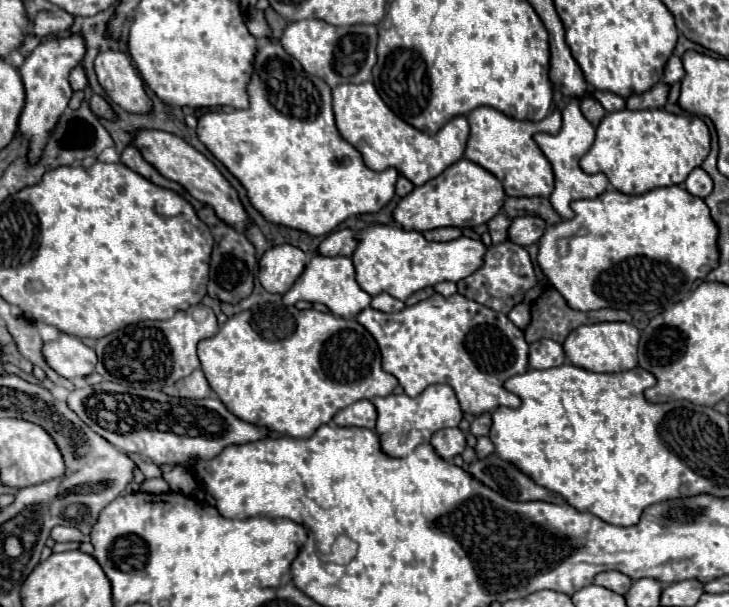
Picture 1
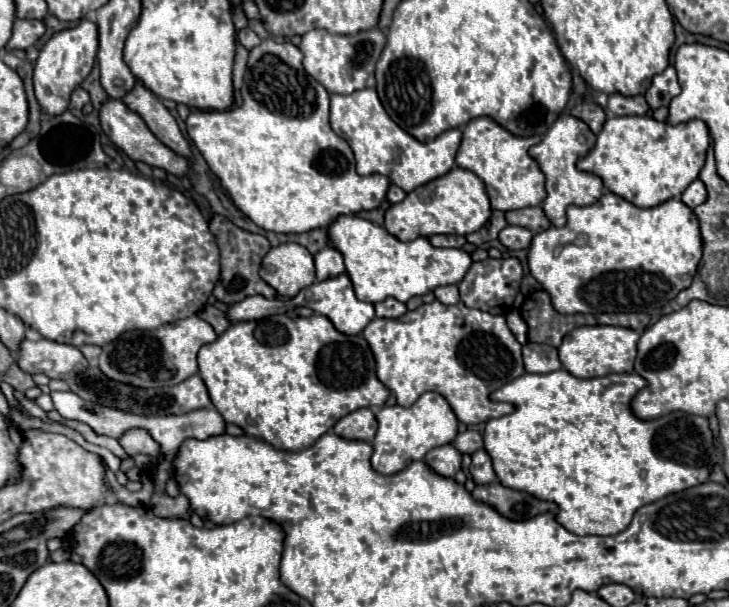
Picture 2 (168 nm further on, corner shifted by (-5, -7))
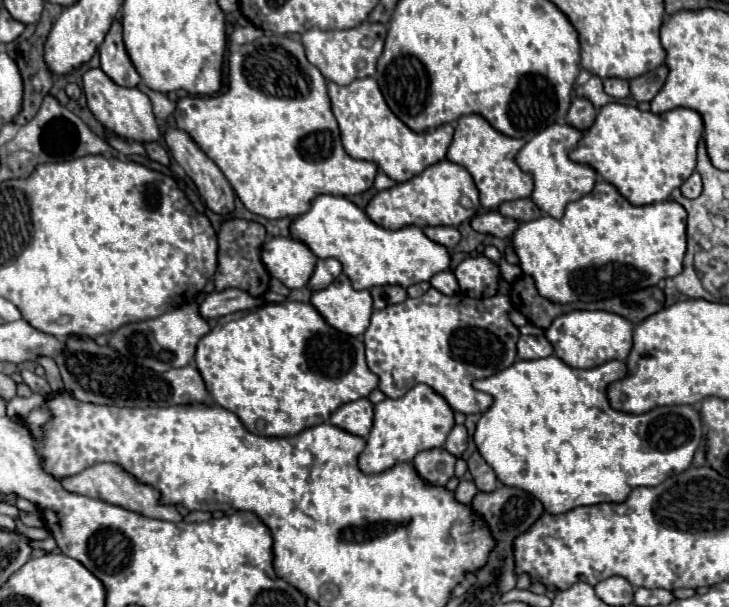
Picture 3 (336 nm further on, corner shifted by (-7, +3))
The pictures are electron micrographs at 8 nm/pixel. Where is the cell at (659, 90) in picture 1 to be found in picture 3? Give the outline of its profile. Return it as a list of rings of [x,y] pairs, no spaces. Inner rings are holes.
[[[604,78],[604,92],[614,96],[614,98],[626,98],[630,94],[630,88],[628,88],[628,80],[622,80],[622,78]]]

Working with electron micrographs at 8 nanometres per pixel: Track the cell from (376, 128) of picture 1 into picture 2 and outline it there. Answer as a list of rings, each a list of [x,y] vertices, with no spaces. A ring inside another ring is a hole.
[[[374,88],[358,90],[348,96],[332,94],[330,124],[332,130],[350,144],[356,156],[358,174],[362,176],[384,174],[406,192],[416,190],[418,186],[424,186],[426,182],[450,172],[452,166],[456,164],[456,152],[462,142],[462,132],[458,128],[446,130],[432,142],[416,140],[386,114]]]

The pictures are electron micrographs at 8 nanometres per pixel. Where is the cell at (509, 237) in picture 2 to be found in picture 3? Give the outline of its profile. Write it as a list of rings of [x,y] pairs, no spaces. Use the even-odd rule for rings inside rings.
[[[490,210],[490,212],[474,216],[470,220],[470,226],[480,234],[492,234],[492,236],[498,236],[498,238],[506,238],[516,230],[518,222],[512,220],[512,218],[502,216],[496,210]]]

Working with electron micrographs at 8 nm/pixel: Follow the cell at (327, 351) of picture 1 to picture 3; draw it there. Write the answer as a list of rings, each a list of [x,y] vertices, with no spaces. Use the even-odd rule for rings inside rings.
[[[286,300],[282,304],[262,304],[246,312],[222,316],[198,342],[194,362],[212,400],[234,412],[242,424],[258,436],[286,438],[310,426],[324,424],[338,406],[366,398],[378,386],[378,376],[366,366],[362,338],[334,330],[318,310],[306,302]]]

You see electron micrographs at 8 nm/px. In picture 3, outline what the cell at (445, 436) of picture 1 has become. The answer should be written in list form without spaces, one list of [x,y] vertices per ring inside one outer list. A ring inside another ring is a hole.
[[[444,448],[420,452],[412,460],[412,466],[418,472],[418,476],[430,486],[446,486],[446,482],[454,476],[454,464],[456,458],[448,454]]]

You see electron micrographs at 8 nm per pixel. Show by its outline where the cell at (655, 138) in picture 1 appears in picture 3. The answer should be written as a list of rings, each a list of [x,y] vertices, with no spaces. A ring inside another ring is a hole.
[[[606,104],[598,110],[594,124],[584,132],[580,144],[570,152],[570,160],[592,166],[608,184],[636,206],[666,202],[674,188],[696,168],[696,144],[704,124],[698,112],[674,108],[672,112],[652,114],[628,104]]]

